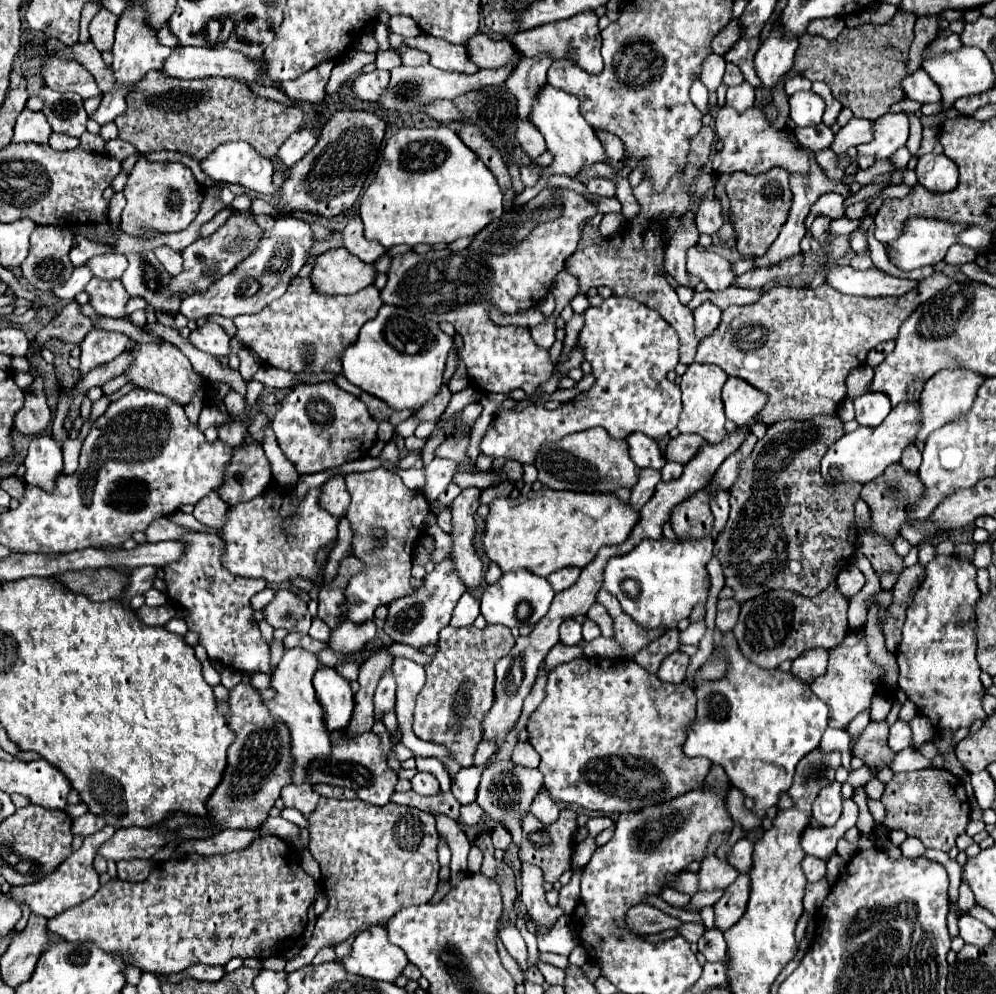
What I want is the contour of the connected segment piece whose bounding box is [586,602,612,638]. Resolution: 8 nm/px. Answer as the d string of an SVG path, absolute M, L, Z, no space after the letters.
M596 602L596 604L588 610L586 618L594 620L594 622L600 626L600 630L602 630L602 636L604 636L604 638L612 638L612 620L610 620L610 616L608 616L606 608L604 608L600 602Z

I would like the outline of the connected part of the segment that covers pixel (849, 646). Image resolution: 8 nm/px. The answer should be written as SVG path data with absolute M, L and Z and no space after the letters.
M864 628L850 630L842 644L830 650L830 662L824 676L816 678L810 688L822 702L830 708L830 726L832 728L846 728L850 720L854 720L856 714L866 710L870 706L870 696L876 692L890 694L886 684L882 682L882 668L878 668L874 662L870 662L866 654L866 640L864 640Z

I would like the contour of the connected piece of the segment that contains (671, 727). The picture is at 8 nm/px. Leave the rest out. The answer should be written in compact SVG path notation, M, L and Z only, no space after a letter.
M580 658L560 664L548 674L546 696L532 712L526 730L530 744L542 758L538 770L544 776L544 788L554 800L622 814L658 806L702 786L704 764L710 762L682 754L682 742L694 716L696 696L686 684L664 684L632 660Z

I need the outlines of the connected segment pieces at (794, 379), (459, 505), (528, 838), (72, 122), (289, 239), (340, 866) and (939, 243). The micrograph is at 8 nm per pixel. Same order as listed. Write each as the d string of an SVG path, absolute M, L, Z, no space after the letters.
M938 272L938 274L930 276L930 278L920 280L918 286L916 286L914 290L910 290L910 292L906 292L904 296L898 296L898 298L862 298L862 296L850 296L850 294L842 294L842 292L838 292L838 290L826 286L826 284L820 284L820 286L816 286L816 288L772 286L772 288L768 288L768 292L766 292L756 304L750 304L750 306L730 306L730 308L726 308L726 310L722 312L722 322L718 324L718 328L714 330L714 334L710 334L708 338L704 338L704 340L700 342L694 360L700 362L700 364L716 364L716 366L720 366L728 376L738 376L738 378L750 382L752 386L756 386L758 390L766 392L770 400L768 400L768 404L764 406L764 410L760 412L766 424L778 422L778 420L786 420L786 418L792 418L792 420L808 420L808 418L814 418L816 414L822 414L822 412L830 414L830 412L834 412L834 410L838 408L838 404L846 398L846 376L848 376L848 372L850 372L852 368L864 364L864 362L866 362L866 354L868 354L870 348L874 348L878 342L894 340L896 334L898 334L900 324L902 324L922 302L926 302L928 298L932 298L936 292L944 290L950 282L952 282L950 278L946 278L942 272Z
M466 488L460 492L460 496L452 502L452 538L454 538L454 550L452 558L458 564L458 576L468 588L474 588L480 584L484 572L482 572L482 560L476 552L474 538L476 538L476 510L480 506L480 488Z
M564 808L560 812L560 818L554 824L550 824L550 826L538 822L532 814L528 814L524 818L524 822L522 822L524 838L522 838L522 850L518 852L518 856L524 862L540 866L542 872L544 872L544 880L550 882L550 884L554 884L562 876L562 872L566 872L566 870L572 868L572 854L574 854L574 844L576 844L574 842L574 834L578 830L576 816L578 816L576 810Z
M48 86L40 88L38 98L44 100L42 114L46 116L48 124L54 132L68 134L68 136L82 136L86 130L88 114L82 106L82 98L74 92L54 92Z
M278 216L272 230L264 230L264 236L248 258L244 258L230 274L216 280L206 294L192 294L188 296L180 312L190 318L198 320L200 316L220 314L224 318L234 318L240 314L254 314L260 312L264 306L268 306L272 300L280 298L286 288L290 286L290 280L300 272L304 266L308 254L312 252L316 238L310 228L310 224L298 216Z
M320 798L314 814L310 814L308 818L308 830L310 830L308 850L320 864L324 894L328 896L330 902L328 908L318 916L310 942L300 950L296 958L286 962L286 972L294 972L302 966L308 966L320 948L336 946L364 924L372 922L386 924L386 920L400 908L426 904L434 896L438 886L438 870L440 870L436 856L438 832L432 814L426 814L418 808L398 806L392 802L384 806L374 806L362 800Z
M910 218L906 224L906 230L902 232L902 236L894 242L890 242L890 254L892 254L892 262L900 268L900 270L916 270L922 266L934 266L938 262L944 260L946 250L956 244L956 236L964 230L966 226L960 224L952 224L952 222L944 222L944 220L934 220L934 218Z

